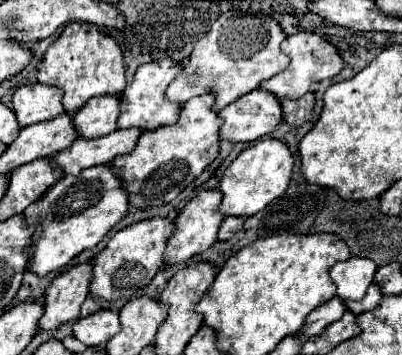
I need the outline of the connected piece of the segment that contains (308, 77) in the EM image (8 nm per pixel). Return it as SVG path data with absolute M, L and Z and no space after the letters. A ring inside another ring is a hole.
M295 33L295 35L287 37L281 43L281 51L289 55L289 59L291 59L289 67L285 67L281 73L277 73L275 77L271 77L259 85L259 89L269 91L279 99L299 99L307 91L311 91L311 85L315 85L323 79L333 79L343 67L343 61L341 61L337 49L325 37L313 35L313 33Z

